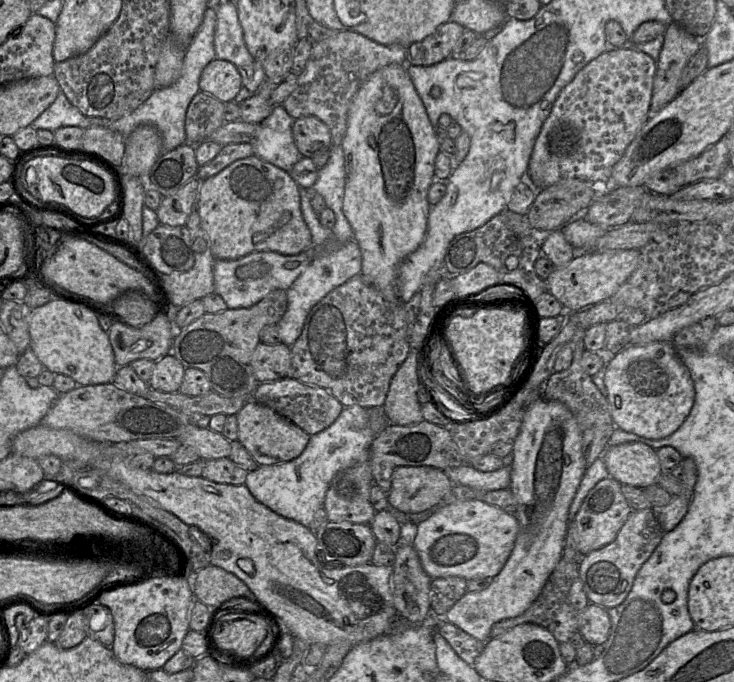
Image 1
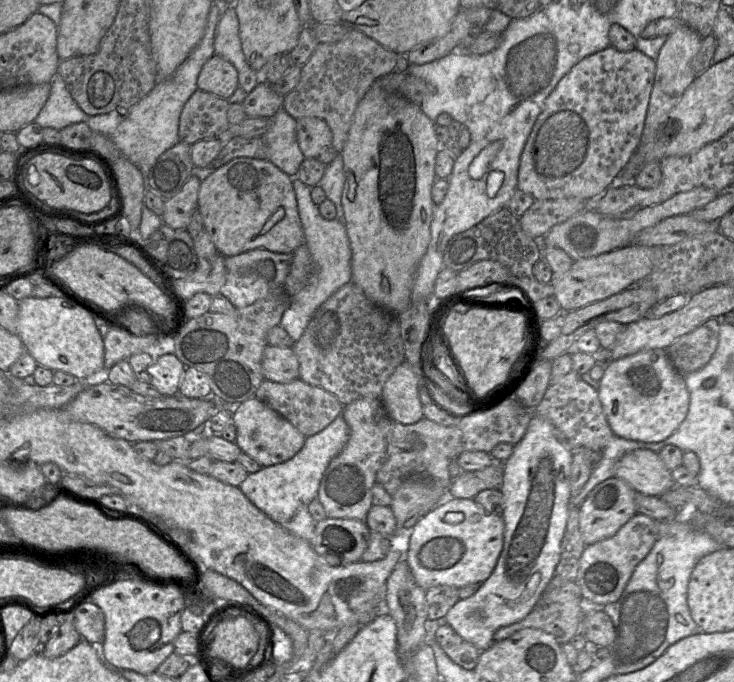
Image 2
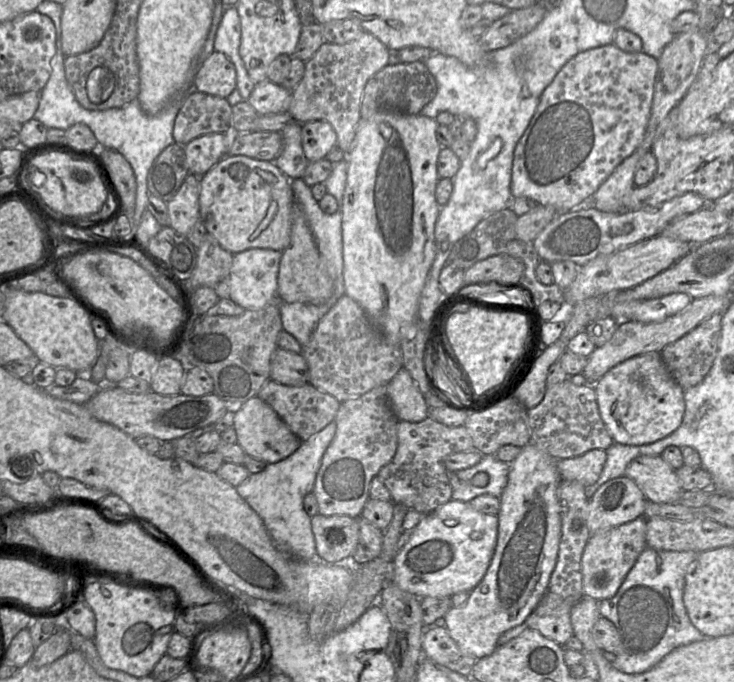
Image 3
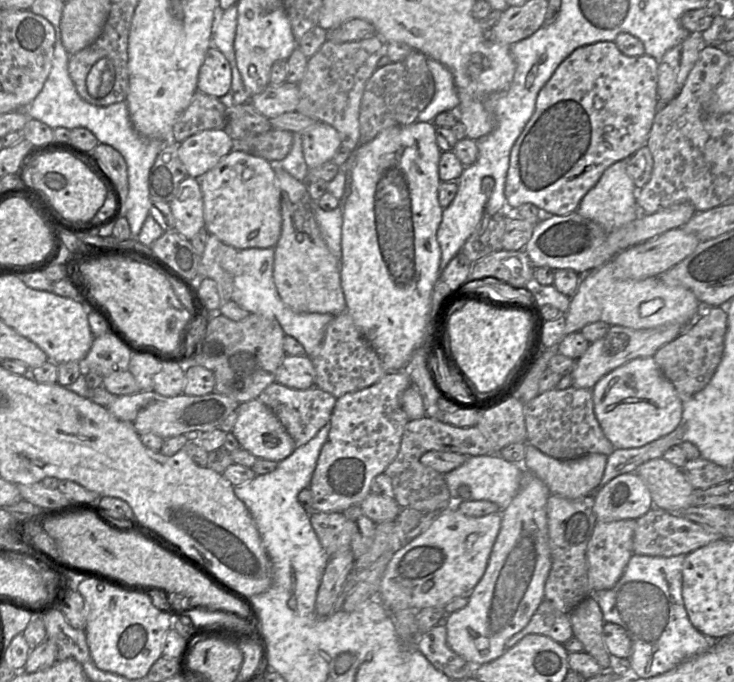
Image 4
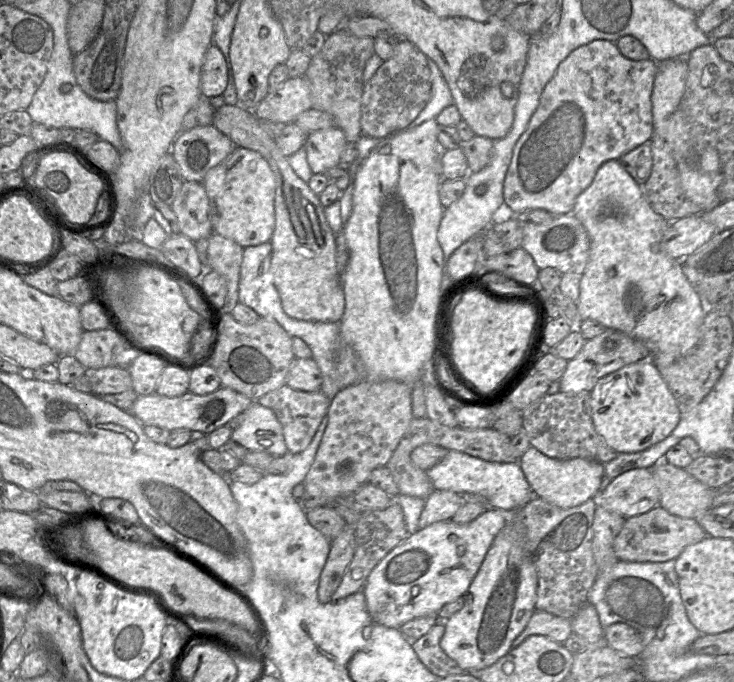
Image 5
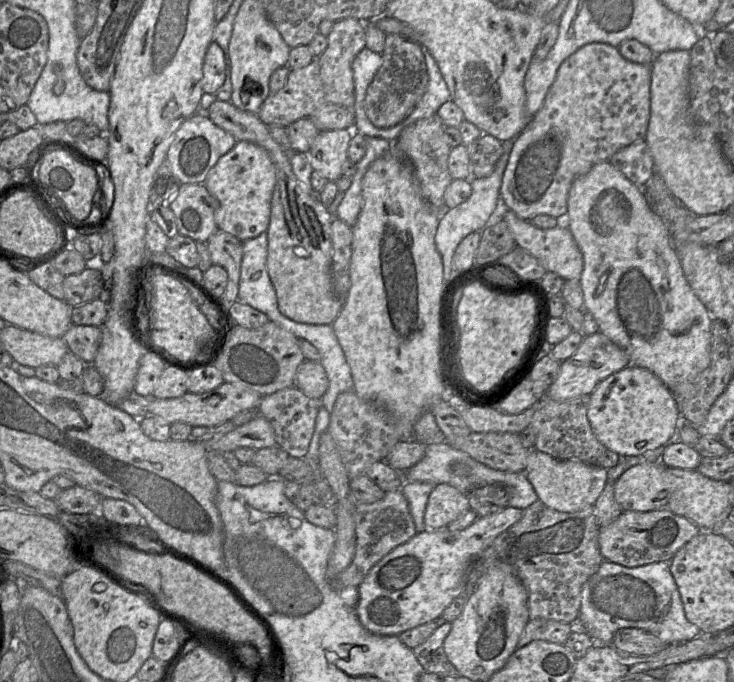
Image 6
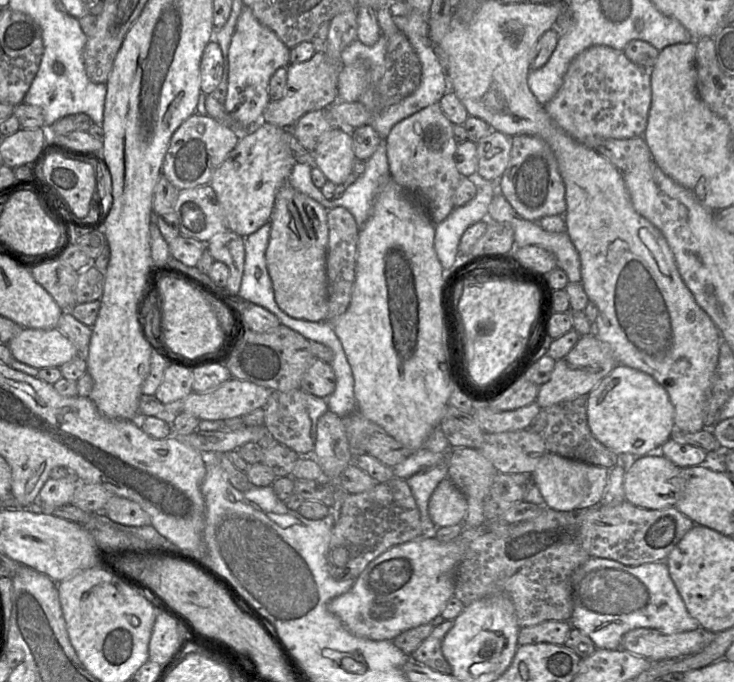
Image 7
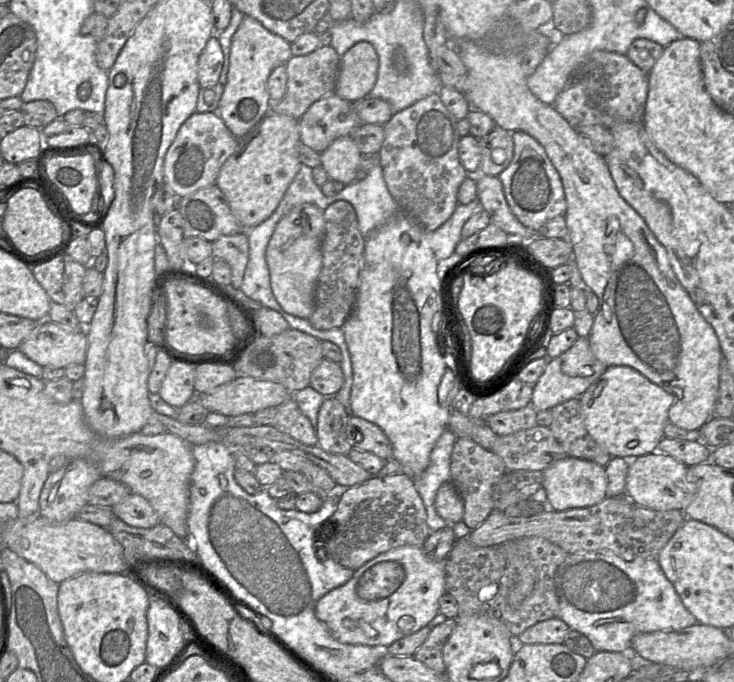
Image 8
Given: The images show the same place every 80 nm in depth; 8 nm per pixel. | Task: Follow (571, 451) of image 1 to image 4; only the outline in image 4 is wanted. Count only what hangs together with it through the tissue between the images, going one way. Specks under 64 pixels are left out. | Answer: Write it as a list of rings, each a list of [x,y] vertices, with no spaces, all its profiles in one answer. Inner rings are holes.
[[[523,469],[520,488],[511,503],[502,512],[502,523],[493,545],[485,573],[469,594],[467,606],[447,616],[447,644],[459,656],[474,666],[494,661],[505,652],[508,639],[528,625],[544,600],[544,588],[552,567],[547,518],[547,500],[550,491],[534,474]]]

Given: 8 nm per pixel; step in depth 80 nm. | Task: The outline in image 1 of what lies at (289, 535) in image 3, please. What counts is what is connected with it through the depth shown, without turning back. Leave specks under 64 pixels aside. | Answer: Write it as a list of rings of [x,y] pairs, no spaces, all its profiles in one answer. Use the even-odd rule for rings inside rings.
[[[357,405],[343,407],[340,415],[329,427],[310,436],[306,448],[297,458],[283,464],[258,466],[256,470],[248,472],[244,485],[257,501],[273,512],[309,528],[315,512],[324,507],[326,492],[333,478],[342,470],[369,461],[370,446],[375,437],[369,426],[368,408]]]

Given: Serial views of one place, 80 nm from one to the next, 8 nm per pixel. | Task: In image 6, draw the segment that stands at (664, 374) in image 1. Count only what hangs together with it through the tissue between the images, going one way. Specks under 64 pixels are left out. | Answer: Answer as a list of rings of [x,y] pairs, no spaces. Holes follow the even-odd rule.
[[[630,364],[602,380],[590,394],[587,417],[591,429],[607,449],[620,457],[639,456],[649,450],[666,446],[678,435],[681,413],[670,389],[650,370]]]

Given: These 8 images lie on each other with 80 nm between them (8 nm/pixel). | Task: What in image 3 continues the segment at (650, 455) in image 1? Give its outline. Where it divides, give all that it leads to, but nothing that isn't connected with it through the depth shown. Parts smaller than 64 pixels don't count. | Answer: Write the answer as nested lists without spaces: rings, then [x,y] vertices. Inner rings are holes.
[[[661,455],[636,457],[624,475],[636,483],[647,501],[654,503],[677,503],[684,491],[675,469]]]

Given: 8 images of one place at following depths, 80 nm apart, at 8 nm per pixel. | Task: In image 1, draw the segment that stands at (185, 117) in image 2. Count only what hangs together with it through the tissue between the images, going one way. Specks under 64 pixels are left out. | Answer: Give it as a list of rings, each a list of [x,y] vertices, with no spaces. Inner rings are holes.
[[[202,91],[194,95],[185,118],[187,143],[196,146],[225,123],[224,104]]]

